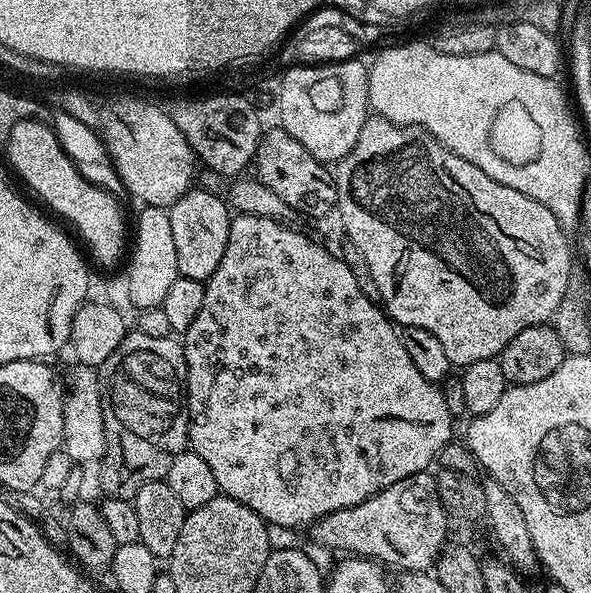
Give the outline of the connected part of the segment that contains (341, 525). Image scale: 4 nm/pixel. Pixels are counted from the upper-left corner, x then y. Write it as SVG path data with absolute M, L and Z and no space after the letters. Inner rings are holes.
M425 471L410 475L406 479L398 479L398 483L370 495L370 499L354 507L326 515L311 526L310 532L313 543L321 545L324 549L341 549L344 555L367 557L379 561L385 567L393 565L396 571L423 573L431 570L440 558L440 552L449 540L448 523L450 516L443 507L442 499L439 498L436 477L431 472Z

